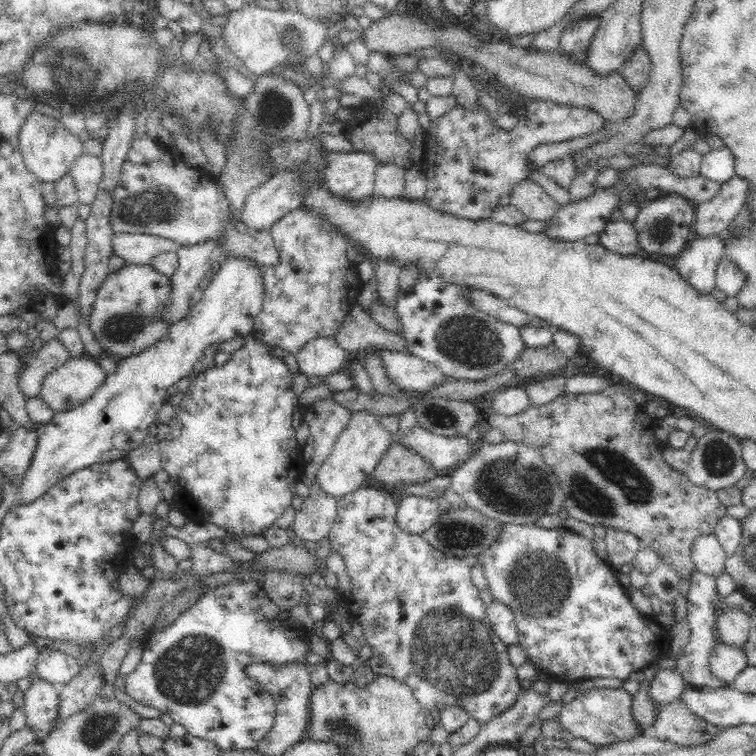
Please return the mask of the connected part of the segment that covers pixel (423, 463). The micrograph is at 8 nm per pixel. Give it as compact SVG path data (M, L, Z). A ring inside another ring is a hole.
M396 443L382 455L372 476L391 487L402 485L402 481L422 484L438 474L424 455L418 454L410 446Z

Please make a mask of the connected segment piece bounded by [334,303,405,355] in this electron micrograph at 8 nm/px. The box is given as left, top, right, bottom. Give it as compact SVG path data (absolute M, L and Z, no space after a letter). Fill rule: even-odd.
M358 303L348 311L334 337L346 351L357 355L371 348L401 351L405 345L399 334L386 330L372 320Z

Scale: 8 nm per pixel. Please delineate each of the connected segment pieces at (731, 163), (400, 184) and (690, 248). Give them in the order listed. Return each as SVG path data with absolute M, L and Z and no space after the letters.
M715 146L703 156L699 174L716 182L724 184L736 176L734 153L728 147Z
M392 163L378 164L375 172L374 194L378 198L402 198L407 167Z
M709 234L695 236L676 256L674 268L701 293L710 293L716 281L716 270L724 254L724 236Z

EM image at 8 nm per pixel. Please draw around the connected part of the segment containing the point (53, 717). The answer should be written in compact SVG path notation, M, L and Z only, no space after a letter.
M35 679L32 687L24 692L22 707L28 725L36 727L37 742L42 742L56 726L58 701L54 686L42 679Z

